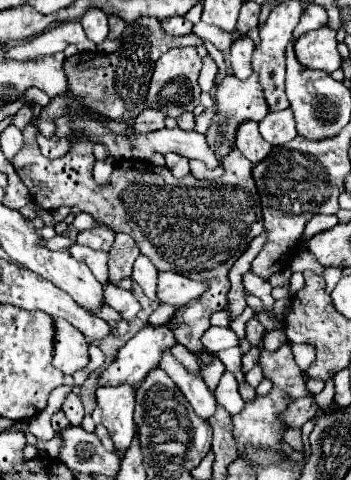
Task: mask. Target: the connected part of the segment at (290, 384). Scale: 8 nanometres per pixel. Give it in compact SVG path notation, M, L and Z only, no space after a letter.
M282 345L276 353L262 353L260 355L264 377L268 377L274 387L286 391L292 399L298 397L312 397L306 391L306 383L302 379L302 369L296 365L290 345Z

